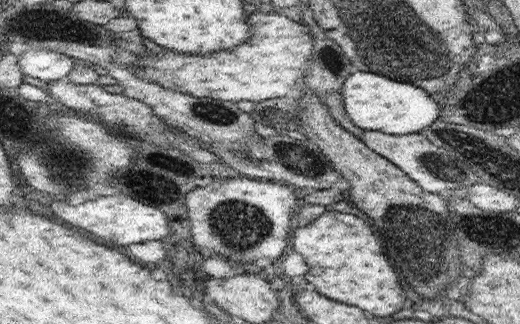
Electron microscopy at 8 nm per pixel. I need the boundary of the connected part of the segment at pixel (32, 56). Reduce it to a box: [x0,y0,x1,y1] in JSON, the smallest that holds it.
[19,46,76,82]

